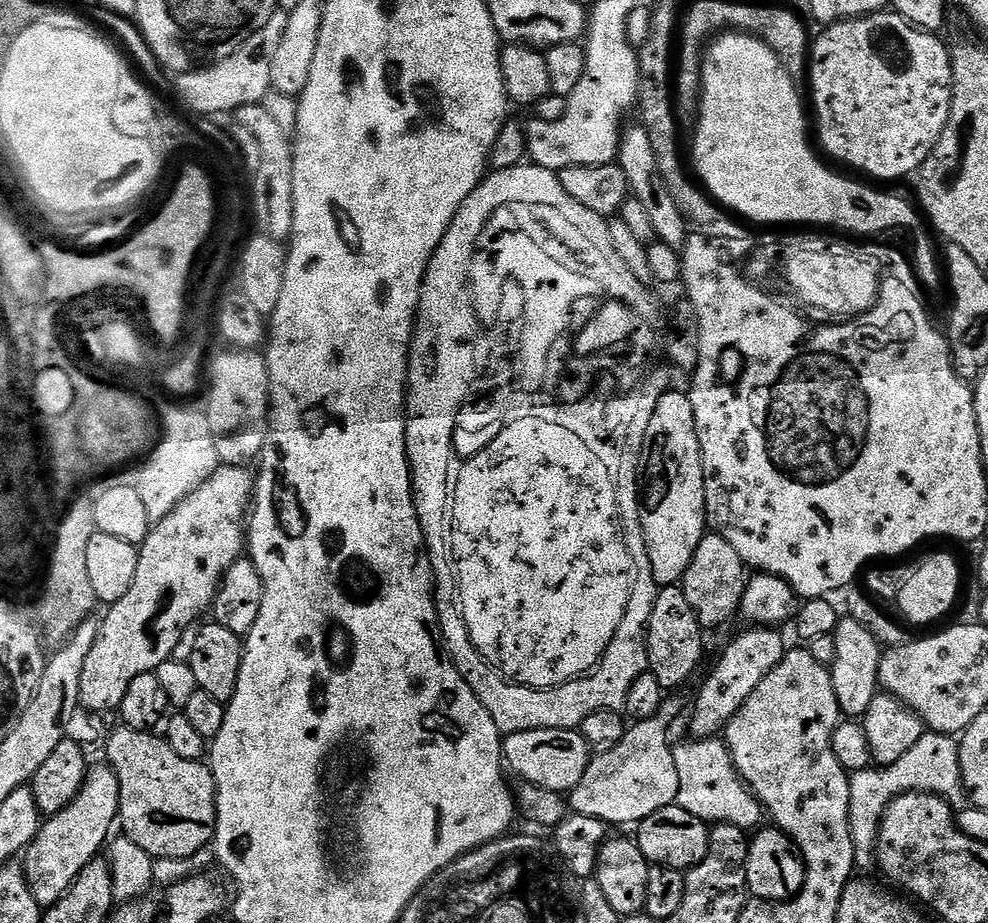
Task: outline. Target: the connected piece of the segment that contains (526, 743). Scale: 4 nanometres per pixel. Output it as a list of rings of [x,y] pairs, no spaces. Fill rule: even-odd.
[[[575,728],[526,730],[504,736],[502,743],[504,745],[503,763],[511,771],[513,768],[521,776],[519,779],[523,783],[561,794],[571,794],[578,786],[578,782],[582,782],[588,769],[588,761],[594,755],[584,735]]]

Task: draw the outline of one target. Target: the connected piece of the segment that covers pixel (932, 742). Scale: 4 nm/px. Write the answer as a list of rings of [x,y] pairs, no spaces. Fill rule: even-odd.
[[[925,731],[922,738],[918,738],[918,743],[906,753],[903,758],[898,758],[898,762],[880,766],[869,766],[863,768],[861,772],[851,773],[850,776],[850,830],[854,838],[856,847],[856,862],[862,869],[873,867],[874,853],[876,850],[876,837],[880,834],[880,820],[884,817],[884,809],[887,808],[891,800],[896,796],[901,796],[907,792],[929,792],[932,796],[941,796],[947,800],[953,810],[969,807],[970,797],[964,788],[962,780],[962,766],[960,765],[960,742],[955,735],[946,732]]]

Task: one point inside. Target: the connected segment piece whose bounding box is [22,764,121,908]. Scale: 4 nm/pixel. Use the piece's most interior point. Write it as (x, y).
(67, 842)

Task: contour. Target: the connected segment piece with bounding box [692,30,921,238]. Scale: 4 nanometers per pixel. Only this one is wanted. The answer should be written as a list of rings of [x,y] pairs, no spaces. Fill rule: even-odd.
[[[725,31],[717,35],[715,39],[707,45],[702,56],[700,65],[700,111],[694,120],[696,133],[692,136],[692,160],[696,163],[695,175],[700,175],[699,183],[725,209],[733,208],[740,216],[745,216],[748,220],[757,220],[760,224],[829,224],[832,228],[845,228],[848,232],[861,232],[861,237],[868,238],[871,232],[888,232],[891,228],[916,228],[920,224],[921,217],[917,209],[907,204],[904,200],[899,200],[896,196],[891,196],[888,192],[875,192],[872,188],[867,188],[864,184],[855,184],[852,180],[847,180],[844,176],[839,176],[836,172],[824,168],[824,164],[812,153],[812,148],[808,145],[808,124],[804,121],[804,104],[802,94],[794,86],[790,74],[782,66],[779,52],[775,52],[770,45],[759,40],[757,36],[749,36],[743,32]]]

